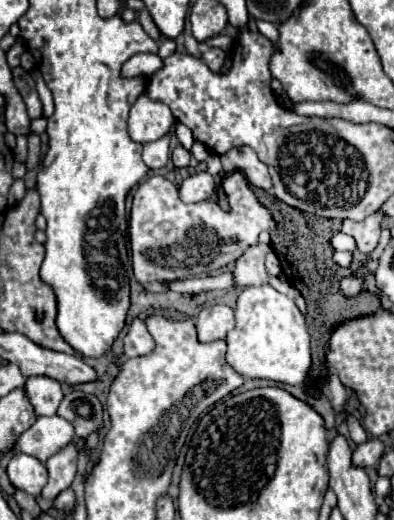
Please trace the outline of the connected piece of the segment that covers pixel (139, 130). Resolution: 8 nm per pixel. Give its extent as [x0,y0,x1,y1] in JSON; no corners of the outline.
[128,93,174,145]

